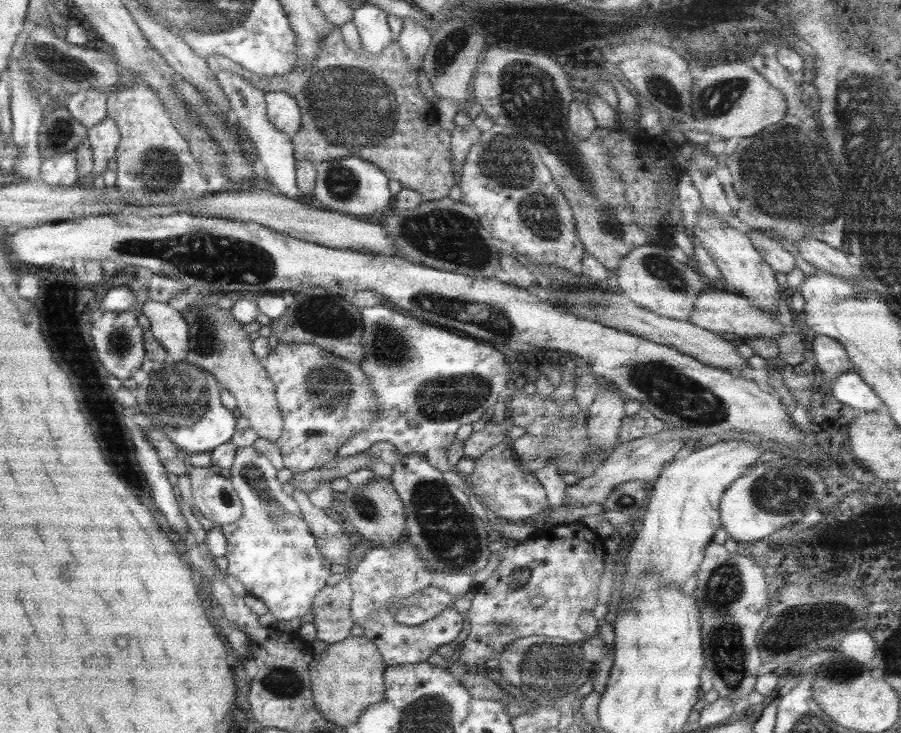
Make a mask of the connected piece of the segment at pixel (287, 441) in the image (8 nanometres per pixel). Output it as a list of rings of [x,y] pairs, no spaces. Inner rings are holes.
[[[278,344],[269,351],[262,367],[274,384],[276,405],[282,416],[282,429],[274,445],[278,448],[282,465],[292,473],[313,470],[330,462],[349,436],[370,425],[376,419],[374,416],[378,415],[378,404],[359,365],[314,344]]]

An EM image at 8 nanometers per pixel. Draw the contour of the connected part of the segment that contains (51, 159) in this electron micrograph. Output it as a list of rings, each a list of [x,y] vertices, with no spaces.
[[[74,151],[60,152],[42,158],[39,180],[49,187],[69,187],[77,184],[76,156]]]

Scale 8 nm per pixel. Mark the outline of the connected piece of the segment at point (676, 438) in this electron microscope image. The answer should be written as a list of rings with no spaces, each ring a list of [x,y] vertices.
[[[666,428],[661,432],[656,432],[655,435],[651,434],[618,444],[589,476],[580,478],[575,484],[566,485],[565,498],[562,504],[583,507],[587,504],[601,505],[619,484],[631,480],[641,480],[644,483],[652,482],[657,478],[661,469],[673,461],[674,455],[680,448],[688,444],[684,437],[689,437],[689,435],[677,428]]]

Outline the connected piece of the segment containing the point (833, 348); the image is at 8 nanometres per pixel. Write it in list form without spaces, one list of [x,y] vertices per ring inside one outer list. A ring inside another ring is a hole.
[[[815,335],[811,342],[814,365],[819,368],[823,381],[831,382],[838,374],[852,370],[845,349],[827,336]]]

